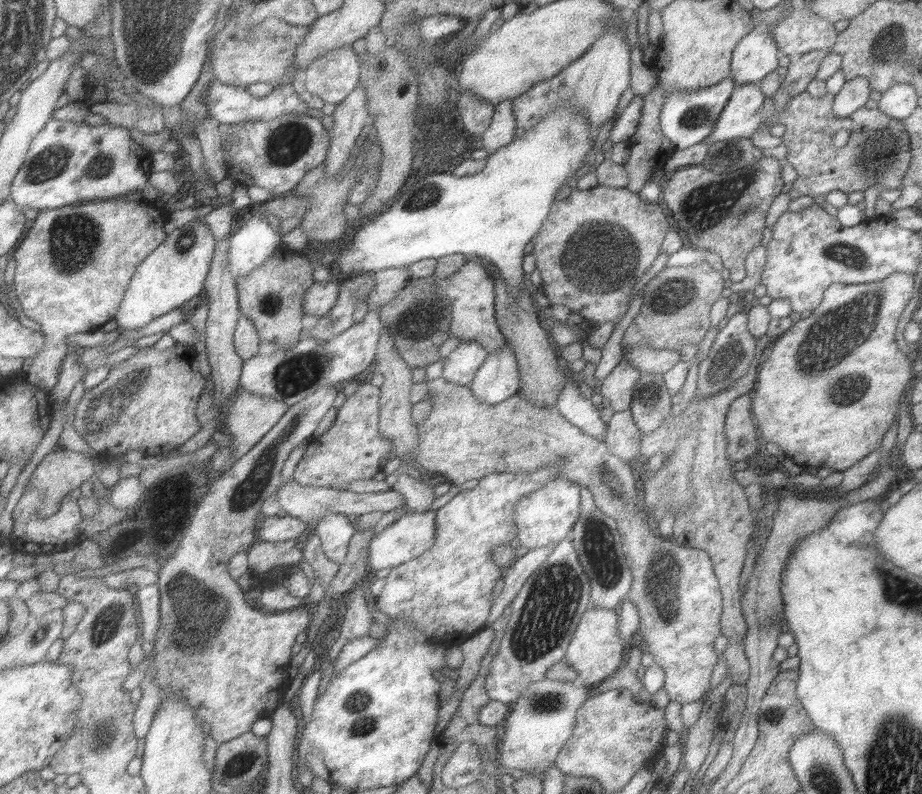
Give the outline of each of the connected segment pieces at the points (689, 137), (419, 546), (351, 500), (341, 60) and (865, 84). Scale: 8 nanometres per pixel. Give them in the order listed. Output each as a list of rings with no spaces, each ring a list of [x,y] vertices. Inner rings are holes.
[[[725,78],[713,88],[697,88],[697,90],[685,90],[685,92],[673,92],[665,98],[665,104],[661,106],[661,132],[665,138],[673,142],[677,150],[691,148],[699,142],[703,142],[715,128],[719,114],[723,112],[729,96],[735,90],[733,78]]]
[[[407,512],[405,516],[397,518],[391,526],[387,526],[381,534],[377,534],[371,542],[371,558],[369,558],[371,574],[387,566],[397,568],[401,564],[417,560],[419,556],[425,556],[425,552],[435,548],[437,536],[439,536],[437,516],[439,512]]]
[[[289,480],[287,484],[283,484],[279,488],[279,500],[283,510],[293,516],[293,518],[301,518],[303,522],[315,526],[317,522],[321,522],[325,516],[337,512],[337,514],[347,514],[349,518],[353,516],[361,516],[361,514],[375,514],[375,512],[389,512],[395,508],[405,508],[407,498],[401,492],[395,492],[393,488],[389,492],[371,492],[371,494],[357,494],[357,492],[349,492],[349,490],[337,490],[337,488],[319,488],[319,486],[303,486],[297,480]]]
[[[343,46],[321,56],[303,74],[311,94],[323,98],[327,104],[341,104],[363,80],[363,60],[353,46]]]
[[[853,78],[843,84],[843,88],[833,96],[833,116],[843,120],[849,118],[855,110],[865,108],[869,100],[869,80]]]

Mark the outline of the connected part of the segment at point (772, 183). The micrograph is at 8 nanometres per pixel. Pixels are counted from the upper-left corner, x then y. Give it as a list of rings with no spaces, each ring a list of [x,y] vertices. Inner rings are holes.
[[[767,152],[745,168],[717,176],[705,166],[689,166],[677,170],[661,190],[663,202],[671,212],[671,218],[675,220],[675,226],[679,226],[695,250],[711,250],[711,254],[717,254],[729,270],[731,280],[729,284],[737,284],[747,276],[745,270],[745,258],[761,246],[761,234],[765,230],[765,214],[773,202],[775,196],[779,196],[781,188],[785,186],[781,178],[781,170],[775,158],[771,158]]]

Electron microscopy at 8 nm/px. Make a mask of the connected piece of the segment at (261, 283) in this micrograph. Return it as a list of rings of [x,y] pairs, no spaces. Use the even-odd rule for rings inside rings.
[[[281,244],[275,254],[271,254],[261,268],[255,268],[251,274],[237,278],[239,294],[241,294],[241,314],[257,324],[257,332],[261,342],[273,344],[277,350],[291,350],[295,348],[305,330],[303,330],[303,316],[305,314],[305,296],[317,284],[315,280],[315,266],[309,256],[291,250],[289,246]]]

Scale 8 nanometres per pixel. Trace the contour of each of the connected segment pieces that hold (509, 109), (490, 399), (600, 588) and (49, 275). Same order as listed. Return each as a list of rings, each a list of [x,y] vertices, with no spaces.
[[[513,100],[501,102],[497,106],[497,114],[493,118],[493,126],[483,134],[483,148],[489,150],[489,154],[501,152],[505,146],[513,144],[517,140],[517,120],[513,112]]]
[[[505,340],[505,348],[489,354],[489,360],[473,380],[473,394],[485,404],[501,404],[521,392],[523,376],[517,354]]]
[[[583,488],[583,514],[573,530],[573,542],[577,544],[577,550],[581,552],[581,562],[589,576],[593,578],[593,604],[591,608],[607,608],[607,610],[619,610],[623,602],[629,600],[631,588],[635,584],[635,574],[631,570],[631,564],[625,554],[623,534],[619,528],[619,520],[605,514],[597,502],[591,488]]]
[[[125,198],[75,204],[57,210],[41,210],[27,238],[13,252],[17,260],[15,290],[21,308],[25,310],[25,316],[43,328],[49,344],[55,344],[59,348],[51,348],[29,360],[25,370],[29,384],[39,386],[45,392],[51,392],[59,382],[61,366],[65,364],[65,356],[71,350],[71,346],[61,346],[61,340],[67,342],[69,336],[97,332],[103,328],[103,324],[119,316],[121,304],[129,292],[129,286],[133,284],[133,278],[137,276],[137,270],[167,240],[169,234],[165,234],[165,224],[169,216],[169,210],[165,212],[161,208],[155,208],[153,202]]]

